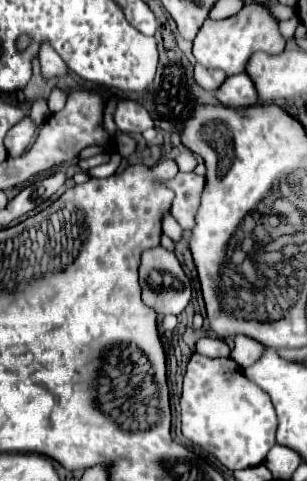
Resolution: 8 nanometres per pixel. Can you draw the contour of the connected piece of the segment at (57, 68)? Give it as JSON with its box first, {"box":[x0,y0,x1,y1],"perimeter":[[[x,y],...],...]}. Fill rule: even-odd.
{"box":[39,44,69,78],"perimeter":[[[41,44],[39,62],[41,62],[43,78],[57,78],[57,76],[65,76],[69,72],[69,68],[61,60],[61,56],[53,50],[51,44]]]}

